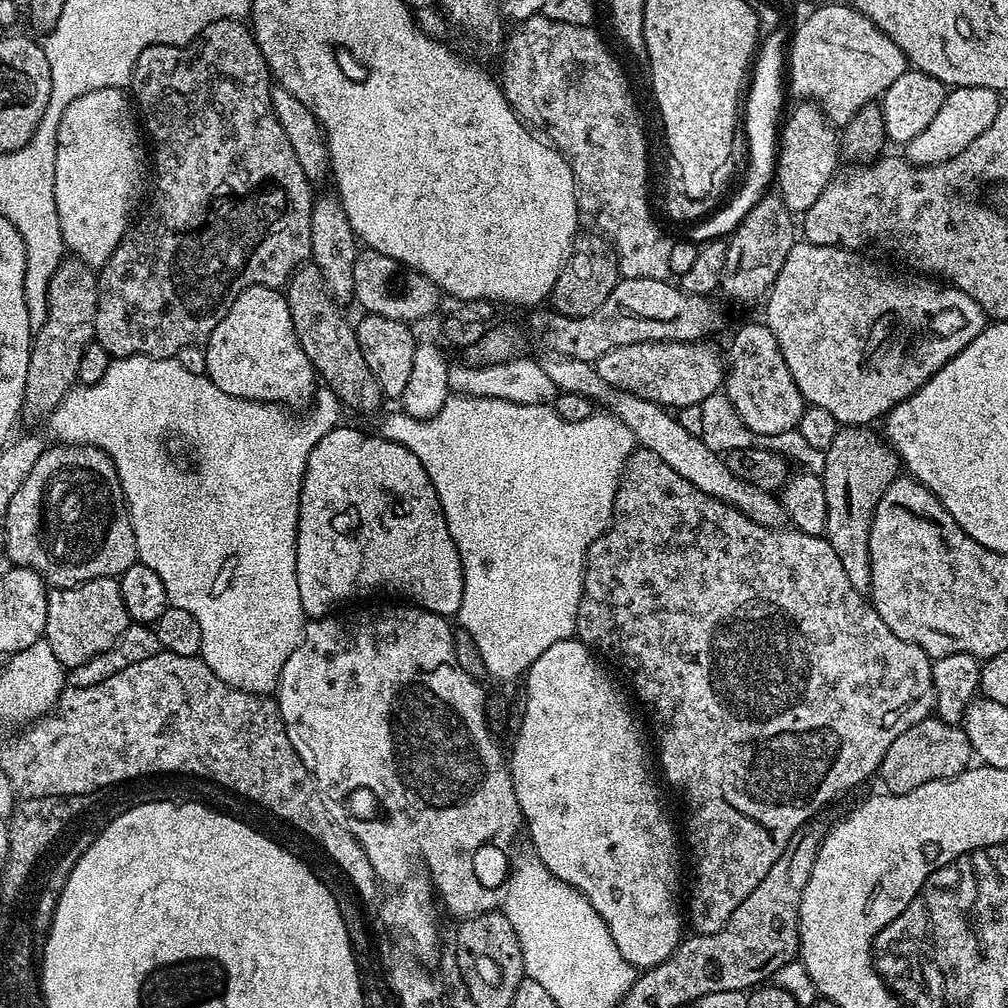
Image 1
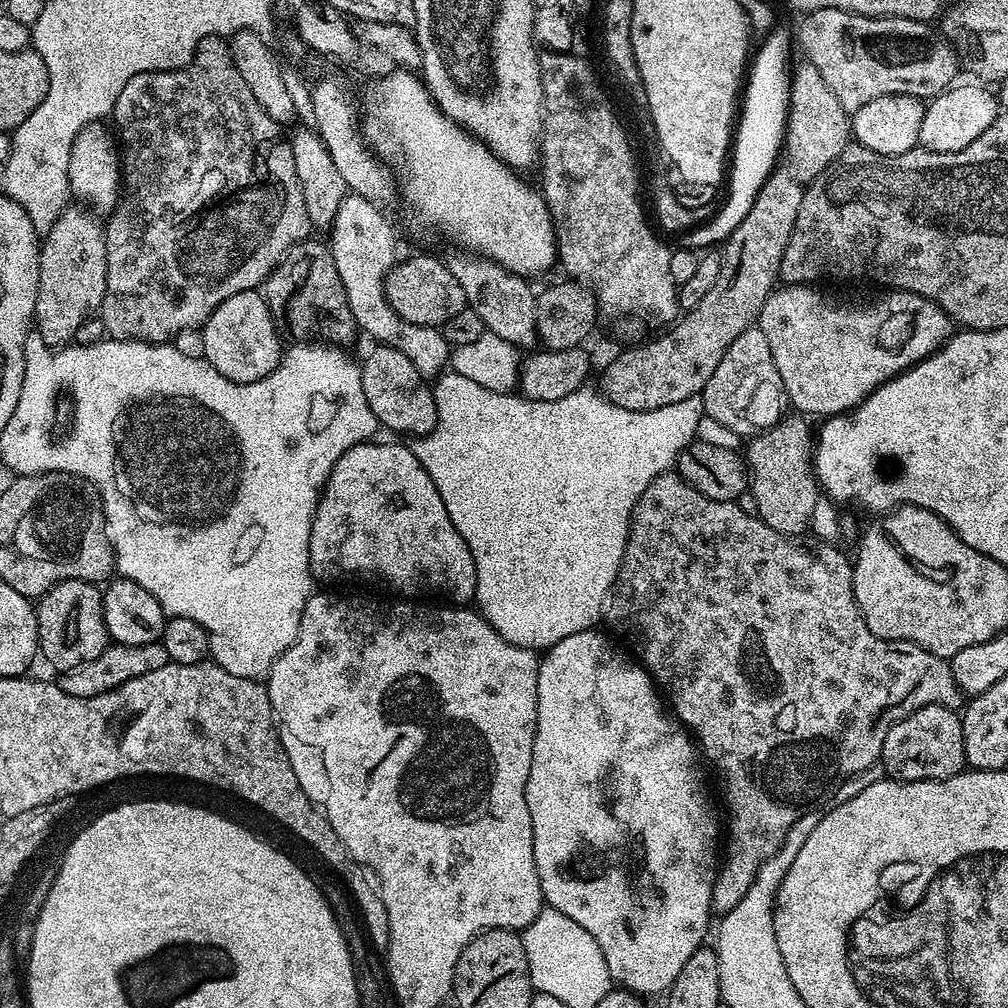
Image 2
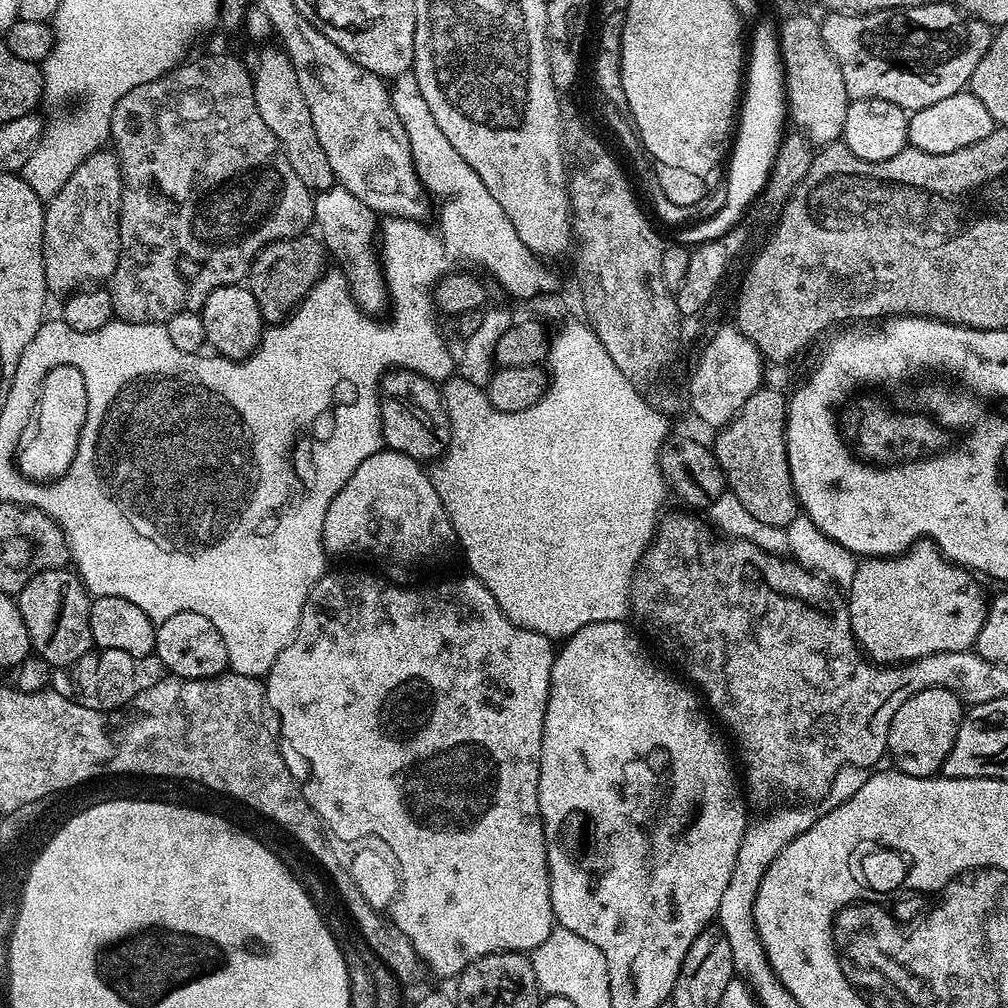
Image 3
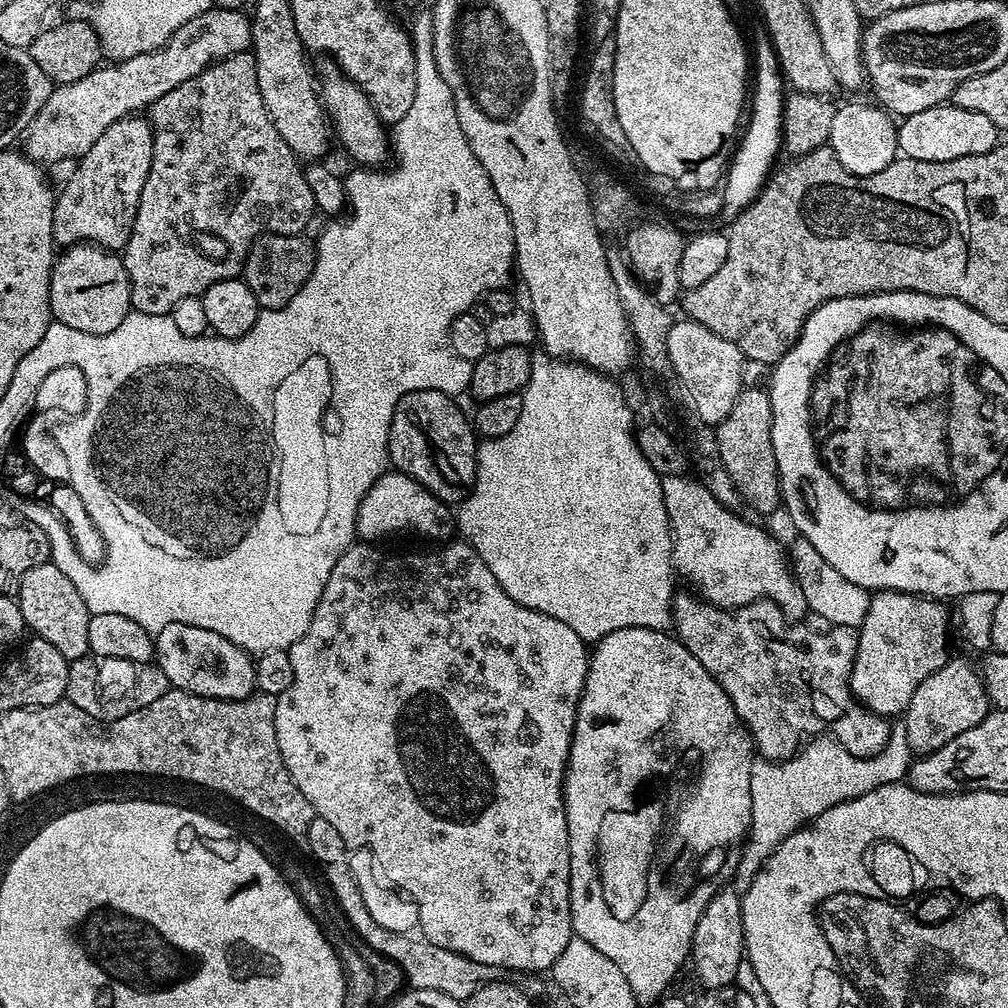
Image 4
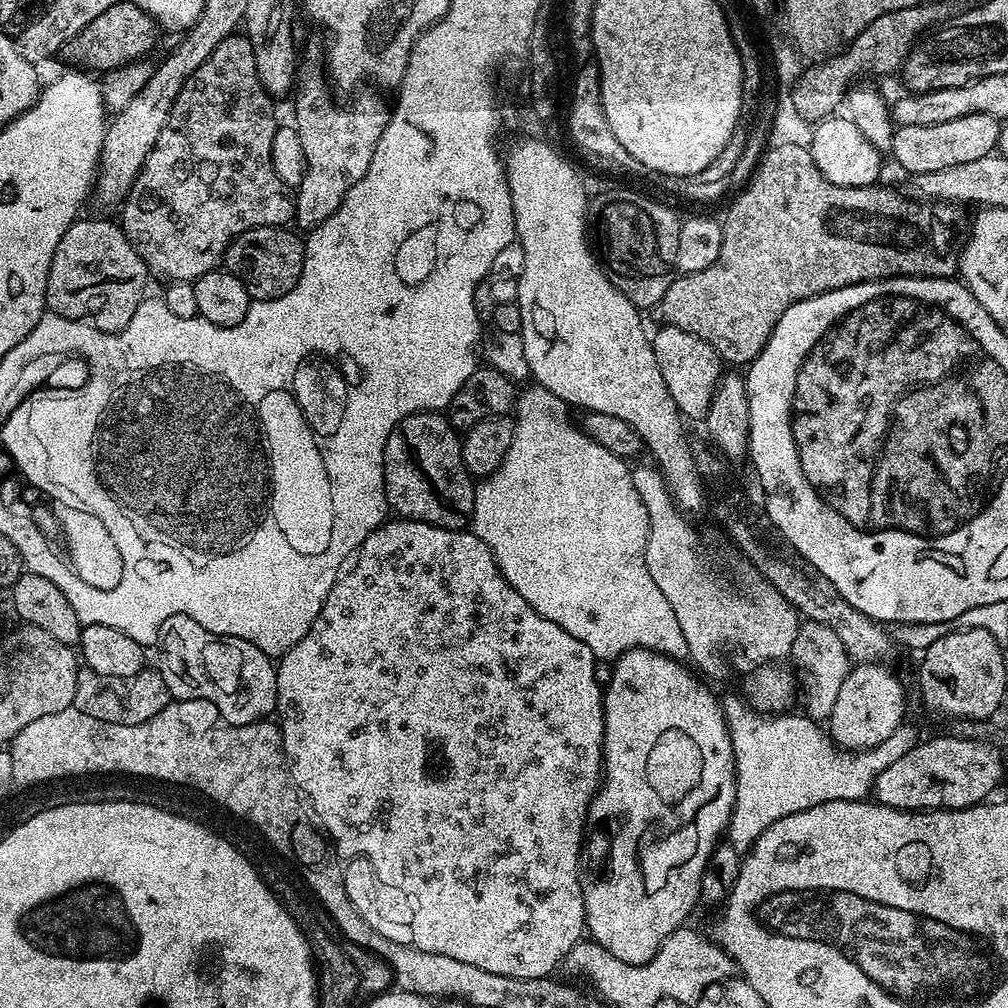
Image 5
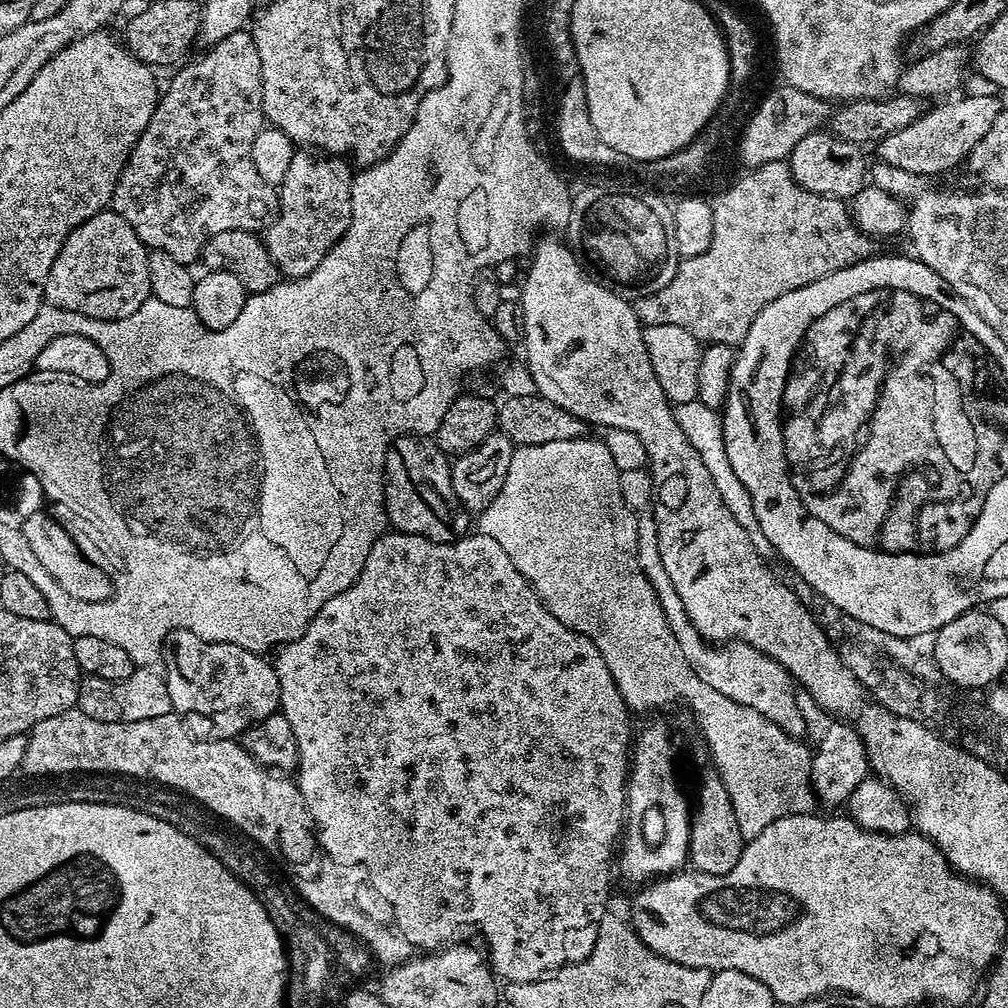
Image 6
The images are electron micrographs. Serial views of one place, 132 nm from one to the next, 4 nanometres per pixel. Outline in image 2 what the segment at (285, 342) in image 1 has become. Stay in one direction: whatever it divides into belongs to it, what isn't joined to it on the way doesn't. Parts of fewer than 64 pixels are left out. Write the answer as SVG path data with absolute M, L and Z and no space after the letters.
M259 291L243 292L226 298L226 302L222 302L222 306L218 306L214 314L210 314L202 331L204 359L210 366L214 366L214 370L218 370L218 374L234 382L258 382L280 364L281 333Z

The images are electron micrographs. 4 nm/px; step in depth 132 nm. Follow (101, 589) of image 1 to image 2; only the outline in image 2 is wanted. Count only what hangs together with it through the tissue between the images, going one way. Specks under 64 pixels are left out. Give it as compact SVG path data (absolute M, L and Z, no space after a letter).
M63 580L39 597L34 609L37 616L39 655L45 656L56 670L90 662L108 648L110 641L106 622L102 618L102 592L95 583Z

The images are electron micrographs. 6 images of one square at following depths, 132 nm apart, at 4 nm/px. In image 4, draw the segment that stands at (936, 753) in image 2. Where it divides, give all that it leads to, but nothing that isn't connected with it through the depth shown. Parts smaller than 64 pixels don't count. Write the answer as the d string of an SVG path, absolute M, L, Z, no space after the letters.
M950 658L938 670L934 670L934 674L922 678L918 690L914 690L914 698L910 698L908 708L902 714L906 742L913 754L933 752L946 746L950 738L958 738L958 734L970 730L970 726L978 726L989 711L988 692L977 665L968 660Z

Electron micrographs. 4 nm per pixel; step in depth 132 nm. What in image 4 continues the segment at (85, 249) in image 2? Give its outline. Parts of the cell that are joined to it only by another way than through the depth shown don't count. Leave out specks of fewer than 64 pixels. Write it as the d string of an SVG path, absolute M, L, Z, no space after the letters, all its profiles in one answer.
M133 114L115 120L86 150L86 154L75 161L72 173L64 184L64 189L55 193L54 222L52 223L52 239L57 245L69 246L74 244L97 244L104 249L123 250L132 233L134 218L140 201L142 186L146 186L146 178L150 174L152 161L152 125L143 115Z

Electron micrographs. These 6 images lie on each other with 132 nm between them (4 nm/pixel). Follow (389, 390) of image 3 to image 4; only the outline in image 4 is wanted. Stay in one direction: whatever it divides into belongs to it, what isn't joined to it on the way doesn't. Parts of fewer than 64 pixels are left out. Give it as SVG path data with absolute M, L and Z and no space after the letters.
M438 390L406 394L394 406L388 435L388 460L397 472L405 472L438 500L459 505L476 481L478 436L473 425L451 396Z

